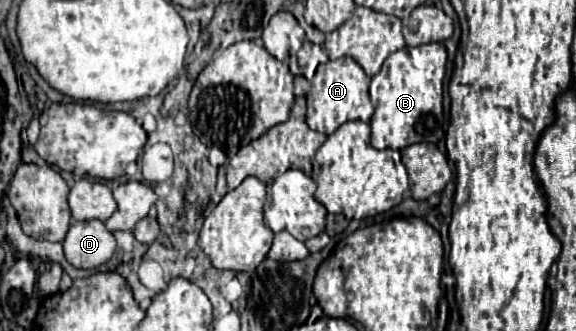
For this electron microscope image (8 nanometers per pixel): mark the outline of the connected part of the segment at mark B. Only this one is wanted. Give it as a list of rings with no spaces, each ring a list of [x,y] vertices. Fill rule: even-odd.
[[[443,44],[405,46],[393,52],[377,76],[373,76],[369,94],[375,114],[371,116],[371,144],[379,150],[403,150],[415,142],[439,142],[443,130],[443,78],[447,70],[447,50]]]

